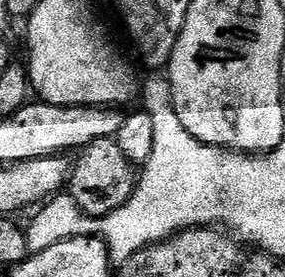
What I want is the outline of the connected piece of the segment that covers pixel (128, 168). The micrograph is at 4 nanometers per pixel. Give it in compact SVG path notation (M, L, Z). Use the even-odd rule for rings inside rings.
M97 139L78 150L71 166L69 178L69 196L77 203L82 213L90 217L107 217L113 211L120 209L133 195L137 184L137 169L133 162L121 151L118 140Z

